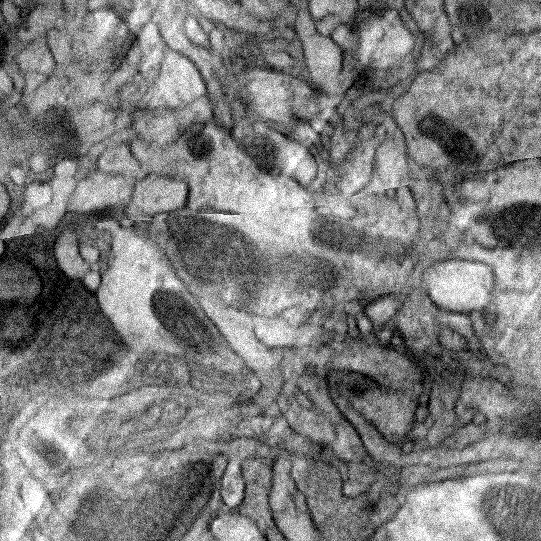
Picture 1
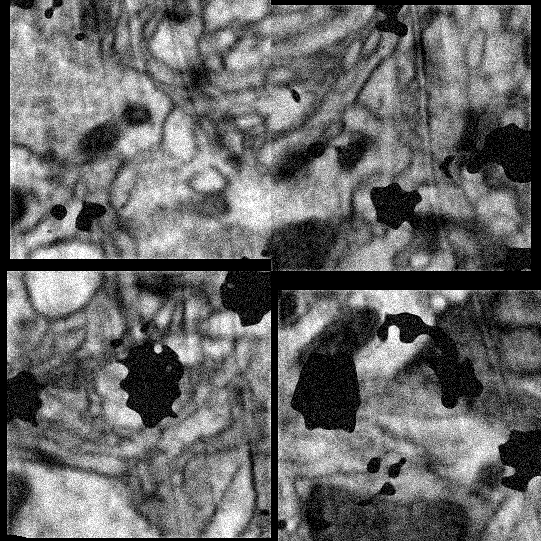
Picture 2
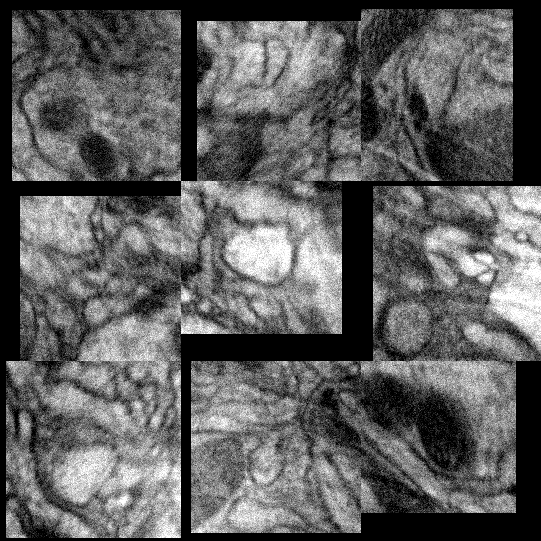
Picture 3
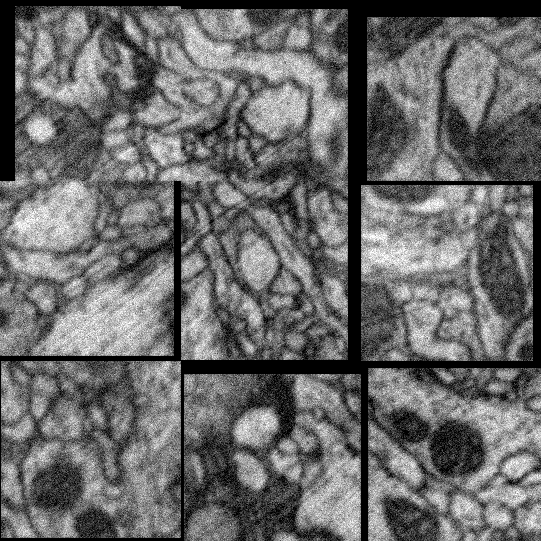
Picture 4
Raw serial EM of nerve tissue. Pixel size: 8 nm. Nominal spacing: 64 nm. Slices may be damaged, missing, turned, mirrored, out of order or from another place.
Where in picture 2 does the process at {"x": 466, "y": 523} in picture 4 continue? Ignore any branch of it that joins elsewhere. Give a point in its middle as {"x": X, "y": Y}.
{"x": 236, "y": 364}

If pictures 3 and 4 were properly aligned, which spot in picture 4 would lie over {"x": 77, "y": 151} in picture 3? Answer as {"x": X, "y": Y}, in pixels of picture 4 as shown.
{"x": 242, "y": 14}

